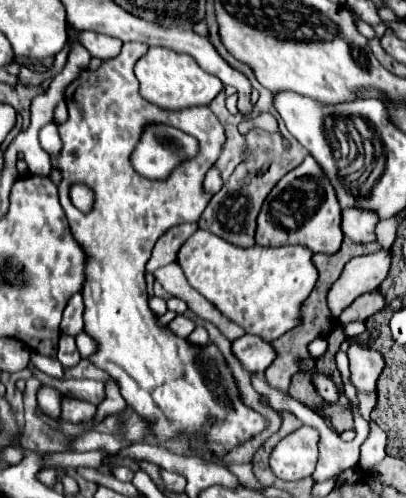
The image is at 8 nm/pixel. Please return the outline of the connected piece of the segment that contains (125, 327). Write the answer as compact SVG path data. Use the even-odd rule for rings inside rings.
M125 43L123 51L115 59L105 61L95 71L89 71L89 69L81 71L81 77L77 77L73 83L69 83L69 87L65 87L65 103L67 103L69 119L63 125L59 125L59 137L63 141L63 147L59 155L51 157L51 165L61 171L59 201L69 221L69 227L73 231L73 237L89 253L89 261L85 267L87 279L81 295L85 301L85 315L83 315L85 333L97 343L97 351L87 359L99 369L107 371L117 381L119 391L127 401L127 405L133 407L133 411L151 425L151 431L159 443L165 443L177 437L179 433L185 433L189 439L189 447L185 455L195 455L197 451L201 451L205 461L219 463L219 459L225 457L233 447L265 431L269 423L263 415L255 413L241 401L241 393L233 377L233 371L215 343L193 345L187 339L171 333L167 325L157 323L155 313L147 305L149 295L147 295L147 281L145 281L145 265L151 257L151 249L155 241L169 227L179 223L197 223L197 219L209 205L209 199L213 195L203 189L203 179L209 167L221 155L225 133L223 133L223 125L209 111L209 107L165 111L141 97L133 67L137 59L145 55L147 49L149 45L145 43ZM149 123L169 123L171 127L177 127L193 135L201 147L197 157L187 159L185 163L179 163L177 169L173 169L171 175L163 181L141 177L133 169L129 159L133 153L133 147L137 145L137 139L141 139L141 131ZM75 181L87 183L97 193L97 203L91 213L83 215L71 205L69 185ZM199 435L205 437L207 445L199 441Z

